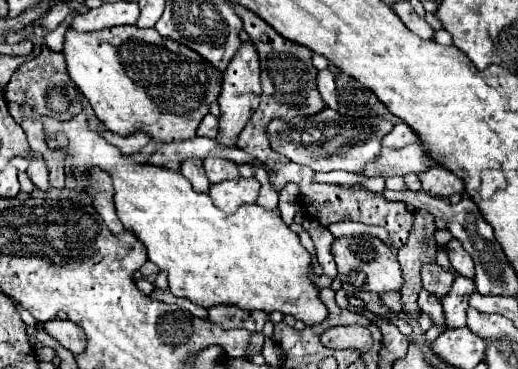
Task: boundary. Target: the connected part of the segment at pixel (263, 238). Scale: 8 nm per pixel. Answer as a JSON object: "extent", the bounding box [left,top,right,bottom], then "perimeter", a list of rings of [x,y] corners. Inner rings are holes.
{"extent":[21,105,327,327],"perimeter":[[[21,105],[21,109],[25,117],[43,121],[47,137],[53,137],[59,131],[69,137],[69,147],[65,149],[65,153],[71,163],[79,165],[75,171],[75,179],[83,189],[87,187],[87,165],[99,165],[111,175],[115,187],[115,209],[121,223],[127,229],[133,229],[133,233],[143,241],[149,251],[149,261],[153,261],[159,269],[167,269],[169,289],[175,297],[185,297],[205,309],[213,305],[235,305],[247,311],[281,311],[283,315],[293,315],[295,319],[301,319],[309,327],[321,323],[327,317],[327,307],[319,297],[319,287],[309,277],[311,255],[301,245],[297,233],[285,225],[277,209],[267,211],[259,205],[241,205],[237,213],[225,215],[213,205],[207,193],[195,193],[191,183],[181,173],[153,165],[137,165],[131,161],[131,157],[121,155],[117,147],[109,145],[101,135],[89,129],[83,113],[63,123],[53,117],[35,115],[29,105]]]}

